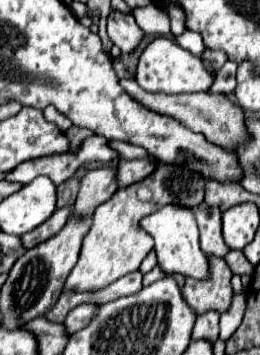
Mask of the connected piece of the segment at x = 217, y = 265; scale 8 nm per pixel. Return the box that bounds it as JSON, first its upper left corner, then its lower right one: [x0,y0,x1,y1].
[182,257,232,315]

